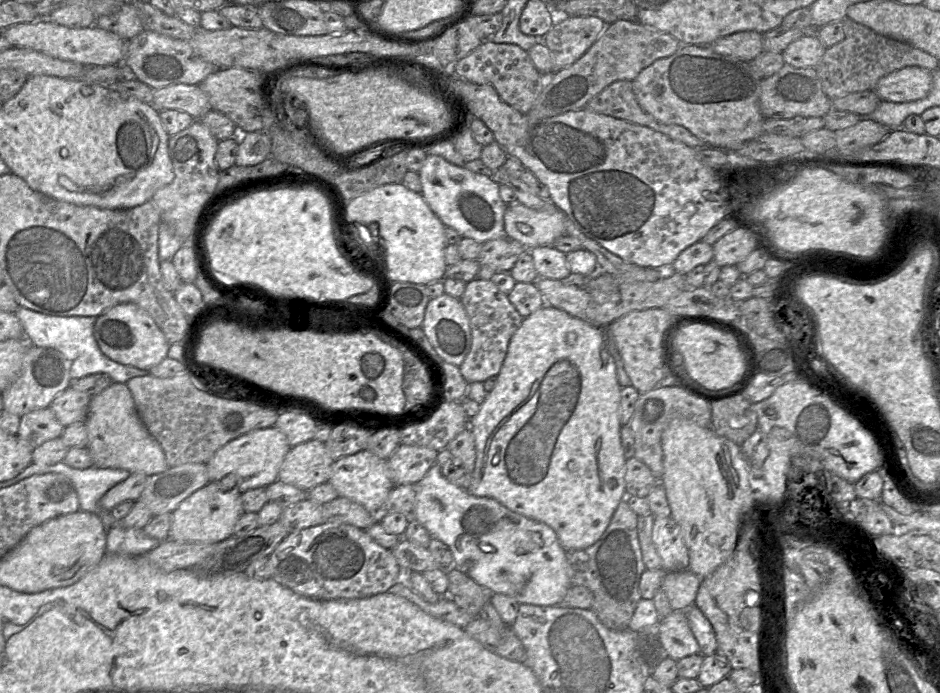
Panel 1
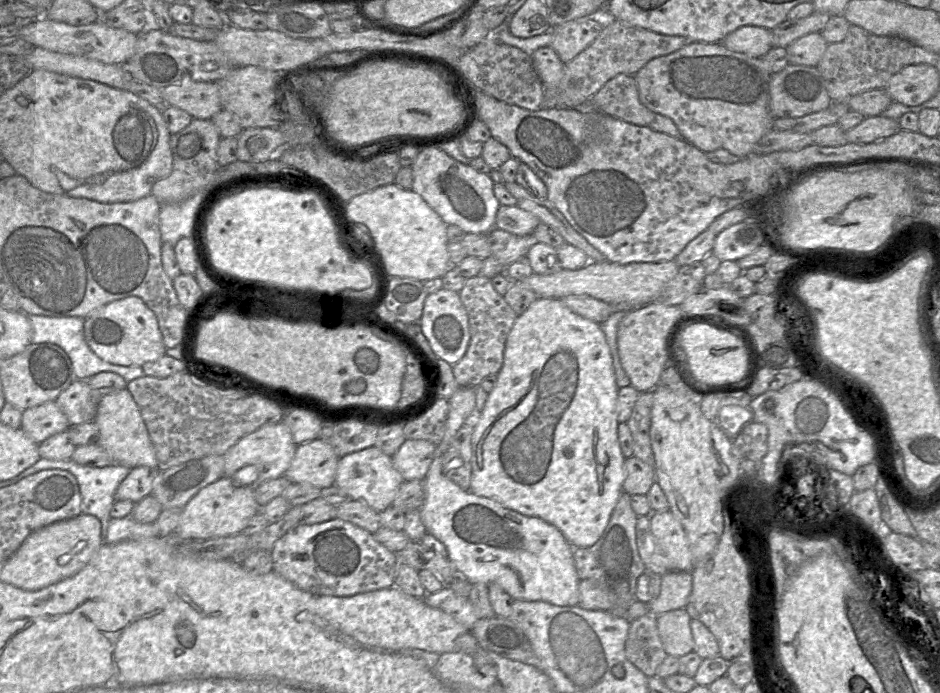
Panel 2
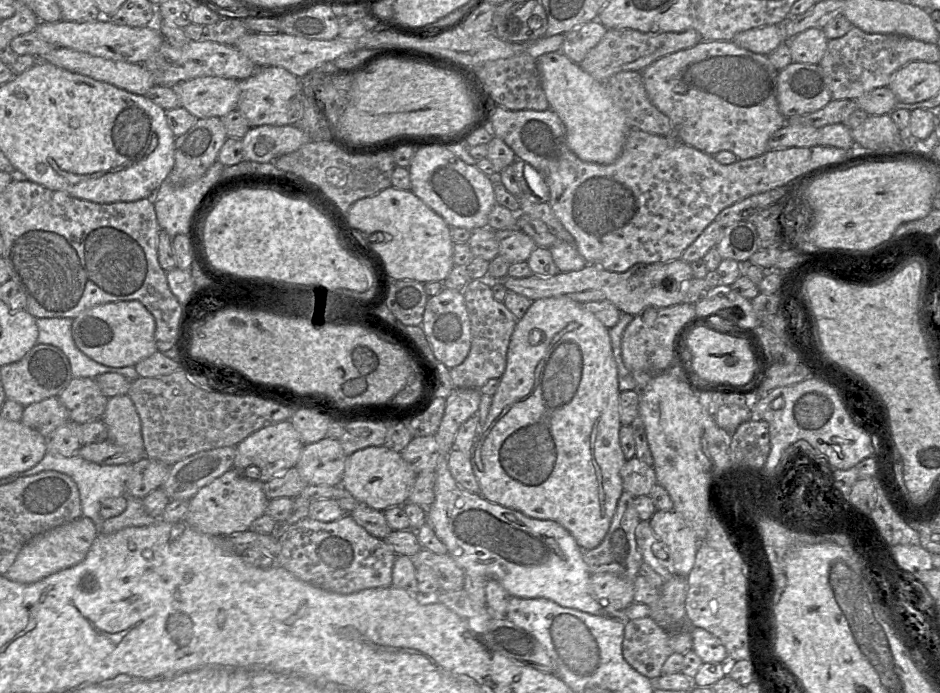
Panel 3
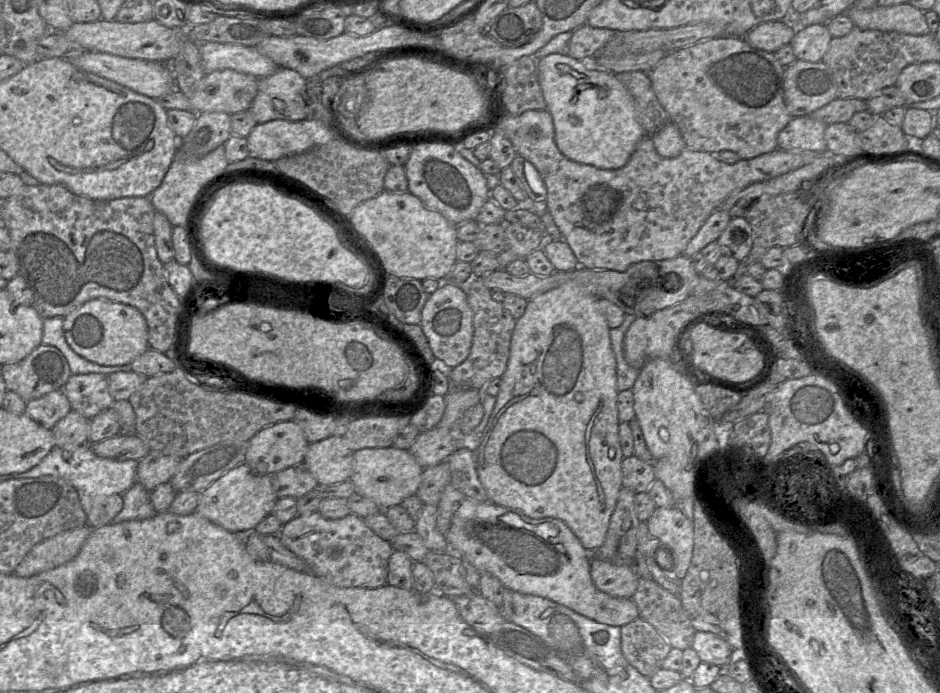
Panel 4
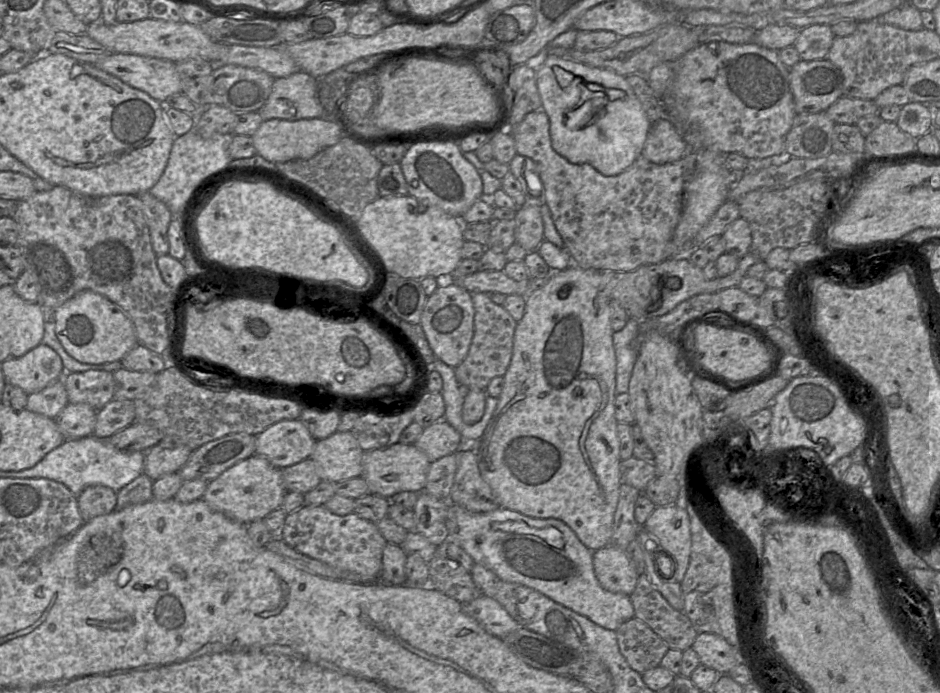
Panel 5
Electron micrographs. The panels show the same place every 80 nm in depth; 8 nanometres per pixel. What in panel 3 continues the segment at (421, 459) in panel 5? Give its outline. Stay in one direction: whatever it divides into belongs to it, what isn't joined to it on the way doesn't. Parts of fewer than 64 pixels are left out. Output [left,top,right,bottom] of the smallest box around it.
[340,446,417,511]

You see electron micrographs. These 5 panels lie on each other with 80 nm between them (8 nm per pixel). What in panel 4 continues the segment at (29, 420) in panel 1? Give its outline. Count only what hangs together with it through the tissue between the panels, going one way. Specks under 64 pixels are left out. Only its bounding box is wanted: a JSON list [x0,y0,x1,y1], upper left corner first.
[24,388,70,430]

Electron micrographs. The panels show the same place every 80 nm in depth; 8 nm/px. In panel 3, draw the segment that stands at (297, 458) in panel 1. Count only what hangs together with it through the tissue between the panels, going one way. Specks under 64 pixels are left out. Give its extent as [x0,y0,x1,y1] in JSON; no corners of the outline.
[295,438,347,486]

